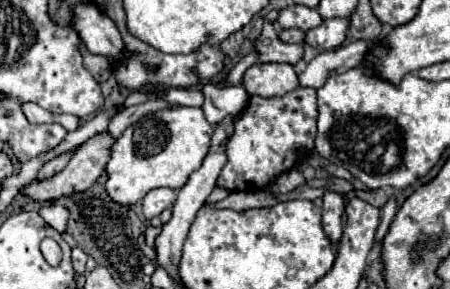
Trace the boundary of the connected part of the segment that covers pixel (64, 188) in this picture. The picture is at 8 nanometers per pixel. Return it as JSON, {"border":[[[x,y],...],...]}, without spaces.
{"border":[[[102,132],[102,134],[98,134],[98,136],[90,138],[90,140],[86,140],[86,142],[78,148],[78,152],[72,156],[72,160],[68,162],[68,166],[66,166],[62,172],[54,174],[54,176],[48,178],[48,180],[34,180],[32,184],[28,184],[28,186],[24,188],[22,194],[28,196],[28,198],[34,200],[34,202],[50,204],[50,202],[56,202],[56,200],[60,200],[60,198],[72,196],[72,194],[76,194],[76,192],[86,192],[86,190],[98,180],[98,176],[106,170],[106,162],[108,162],[108,158],[110,158],[110,146],[112,146],[112,144],[114,144],[114,138],[110,138],[106,132]]]}

